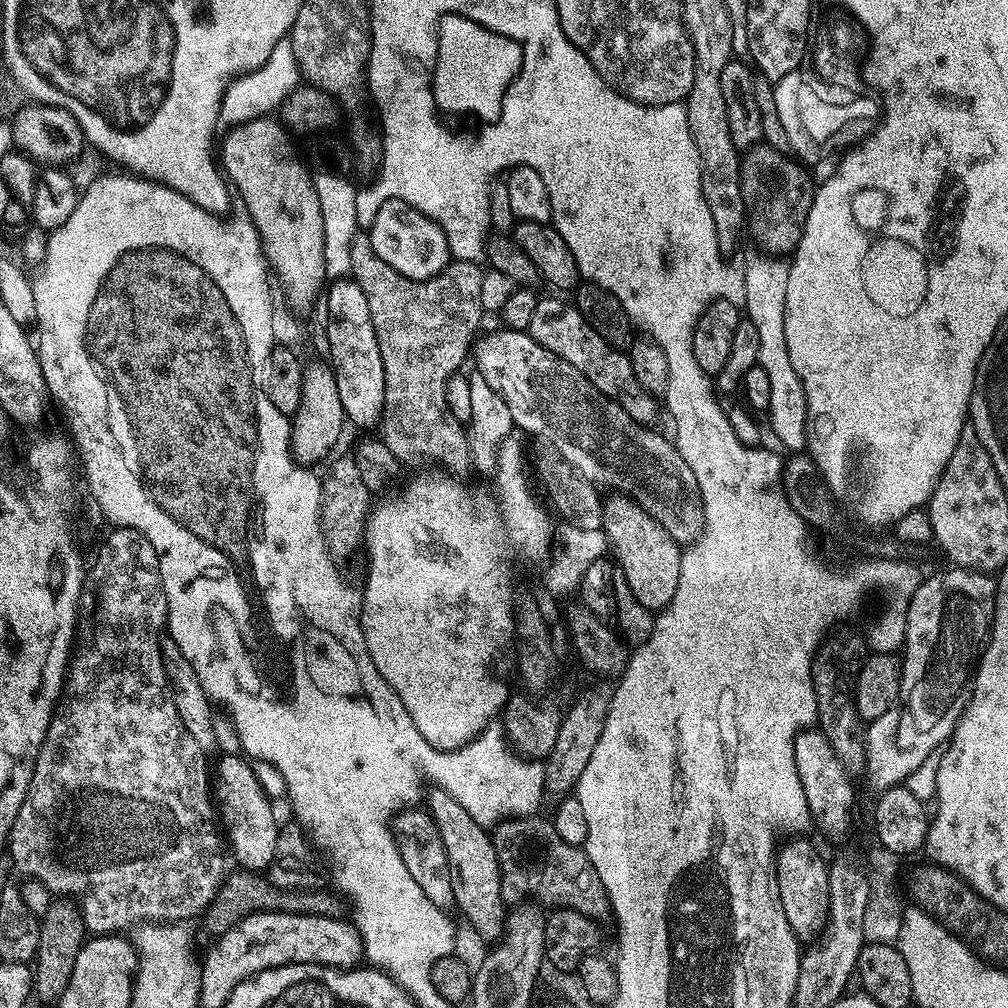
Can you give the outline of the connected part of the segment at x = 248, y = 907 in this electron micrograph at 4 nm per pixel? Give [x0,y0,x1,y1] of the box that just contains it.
[202,870,346,938]

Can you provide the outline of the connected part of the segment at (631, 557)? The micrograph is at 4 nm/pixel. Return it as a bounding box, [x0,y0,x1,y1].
[604,498,681,610]

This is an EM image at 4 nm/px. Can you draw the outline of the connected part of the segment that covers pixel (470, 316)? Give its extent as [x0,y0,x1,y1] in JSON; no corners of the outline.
[349,231,486,472]

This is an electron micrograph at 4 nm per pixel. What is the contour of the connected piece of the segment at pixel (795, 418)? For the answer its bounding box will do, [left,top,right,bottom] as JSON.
[742,254,810,454]

